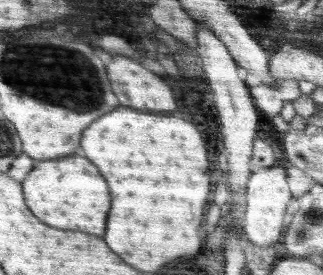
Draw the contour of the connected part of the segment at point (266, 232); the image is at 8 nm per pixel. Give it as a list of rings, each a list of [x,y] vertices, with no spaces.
[[[269,167],[257,170],[249,176],[247,181],[246,196],[244,197],[244,214],[242,216],[243,235],[259,246],[269,246],[280,242],[283,229],[284,215],[287,206],[292,200],[289,190],[287,174],[284,167]]]

